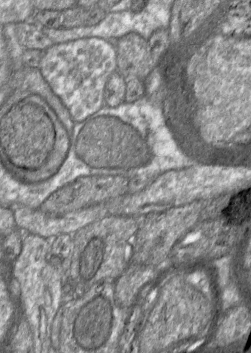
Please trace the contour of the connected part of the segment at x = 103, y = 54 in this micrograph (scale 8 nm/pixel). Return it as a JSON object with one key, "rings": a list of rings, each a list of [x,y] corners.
{"rings":[[[97,37],[54,43],[43,51],[39,70],[52,91],[68,109],[73,121],[81,122],[105,105],[106,83],[117,71],[116,47],[111,41]]]}

